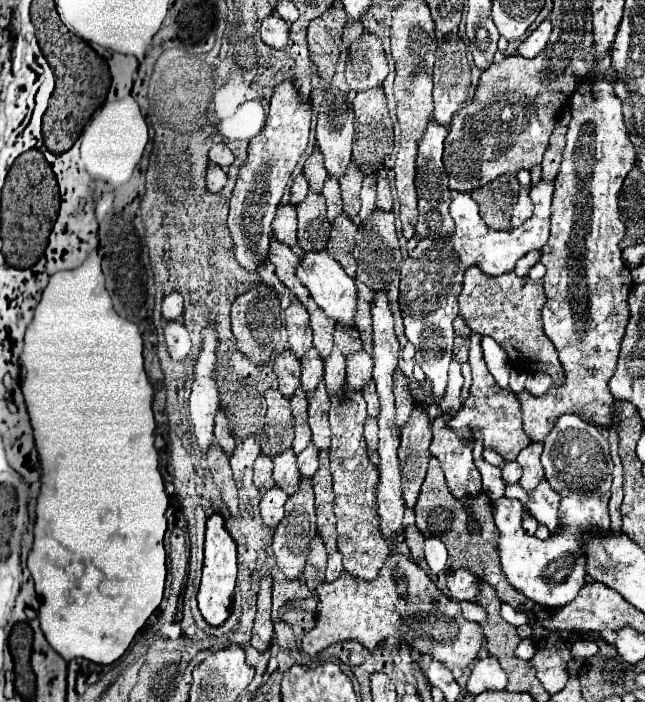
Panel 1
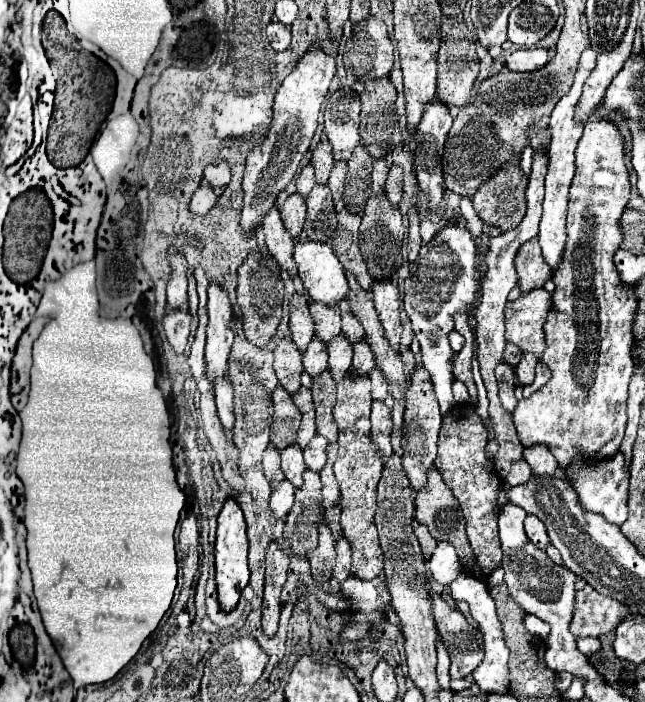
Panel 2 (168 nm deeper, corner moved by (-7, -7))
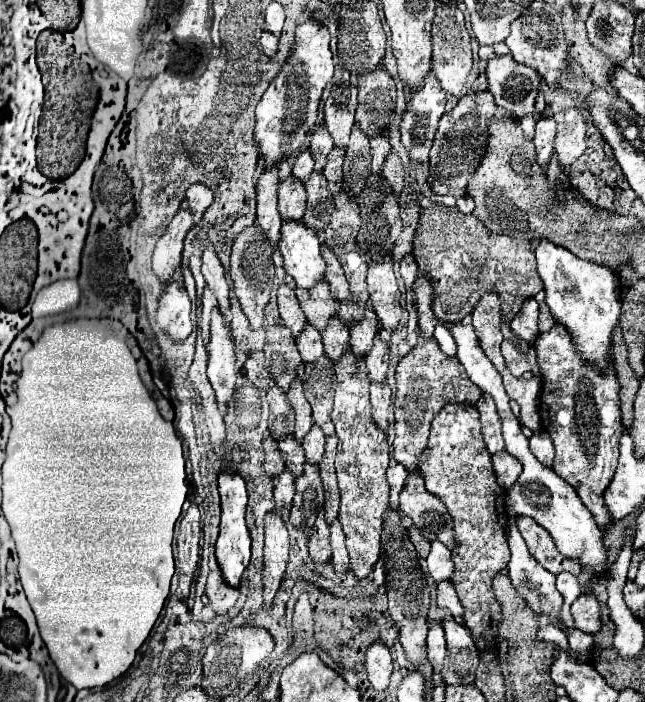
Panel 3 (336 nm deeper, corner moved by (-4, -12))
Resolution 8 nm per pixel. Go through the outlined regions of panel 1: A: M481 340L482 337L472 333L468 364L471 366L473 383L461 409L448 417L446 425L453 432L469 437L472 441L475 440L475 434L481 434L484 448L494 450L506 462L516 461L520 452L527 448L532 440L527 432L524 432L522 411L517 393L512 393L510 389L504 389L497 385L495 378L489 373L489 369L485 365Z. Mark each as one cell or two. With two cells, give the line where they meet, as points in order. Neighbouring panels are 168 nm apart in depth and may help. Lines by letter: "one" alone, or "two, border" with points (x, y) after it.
A: one

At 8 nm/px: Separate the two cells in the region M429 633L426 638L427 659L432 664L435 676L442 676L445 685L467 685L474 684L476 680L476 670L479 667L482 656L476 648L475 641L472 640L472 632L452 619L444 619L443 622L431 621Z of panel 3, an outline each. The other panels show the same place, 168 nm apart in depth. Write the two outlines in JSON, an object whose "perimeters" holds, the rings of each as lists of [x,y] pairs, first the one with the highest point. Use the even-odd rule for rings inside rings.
{"perimeters":[[[[452,619],[442,622],[446,639],[446,659],[443,663],[441,676],[445,685],[474,684],[476,670],[482,656],[472,640],[472,632]]],[[[431,621],[430,623],[431,626],[429,627],[429,633],[426,638],[427,659],[432,664],[435,676],[439,676],[446,659],[446,639],[442,622]]]]}

